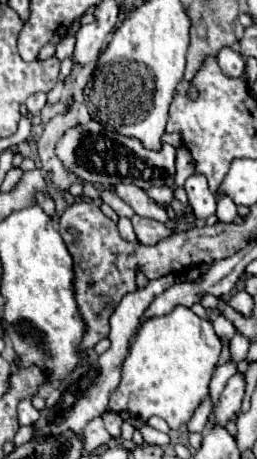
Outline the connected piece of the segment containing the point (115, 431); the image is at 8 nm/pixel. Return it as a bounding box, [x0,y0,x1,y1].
[102,412,122,436]

